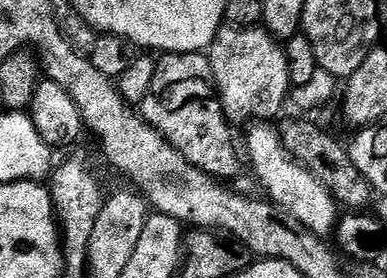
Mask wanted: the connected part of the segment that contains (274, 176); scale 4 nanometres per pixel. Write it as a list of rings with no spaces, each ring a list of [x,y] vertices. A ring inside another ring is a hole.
[[[264,121],[255,122],[250,126],[252,127],[246,137],[248,155],[259,183],[267,191],[267,198],[275,206],[288,207],[286,209],[290,217],[307,231],[317,232],[318,223],[335,224],[340,211],[334,196],[288,155],[284,149],[281,132],[276,127],[273,128],[273,124]]]

